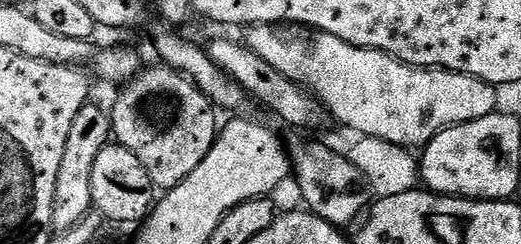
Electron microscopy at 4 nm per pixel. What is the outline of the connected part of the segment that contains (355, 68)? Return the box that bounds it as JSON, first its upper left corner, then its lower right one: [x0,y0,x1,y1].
[242,24,497,148]

